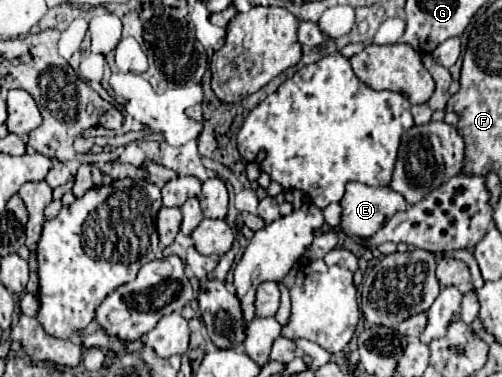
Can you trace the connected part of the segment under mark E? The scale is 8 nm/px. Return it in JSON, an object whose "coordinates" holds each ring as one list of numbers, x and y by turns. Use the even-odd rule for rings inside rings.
{"coordinates":[[348,183,340,201,342,233,350,237,370,237,392,215,404,211,408,203,390,187,370,187,364,183]]}

